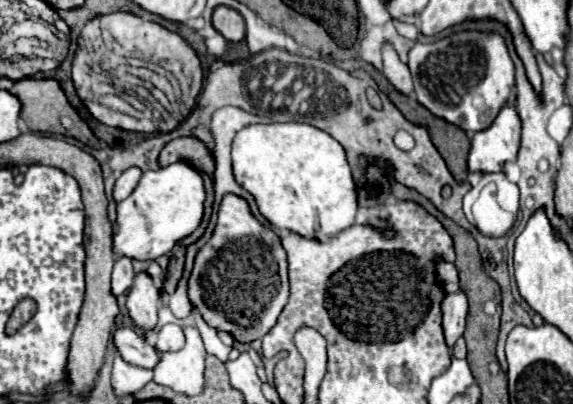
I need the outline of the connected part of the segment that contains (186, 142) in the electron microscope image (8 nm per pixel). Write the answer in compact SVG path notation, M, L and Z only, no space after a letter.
M184 136L184 138L174 138L170 140L162 152L160 152L160 166L164 164L174 164L176 160L188 160L194 168L198 168L204 176L204 184L208 188L208 206L214 202L214 184L212 184L212 174L214 174L214 156L206 148L206 144L194 136Z

